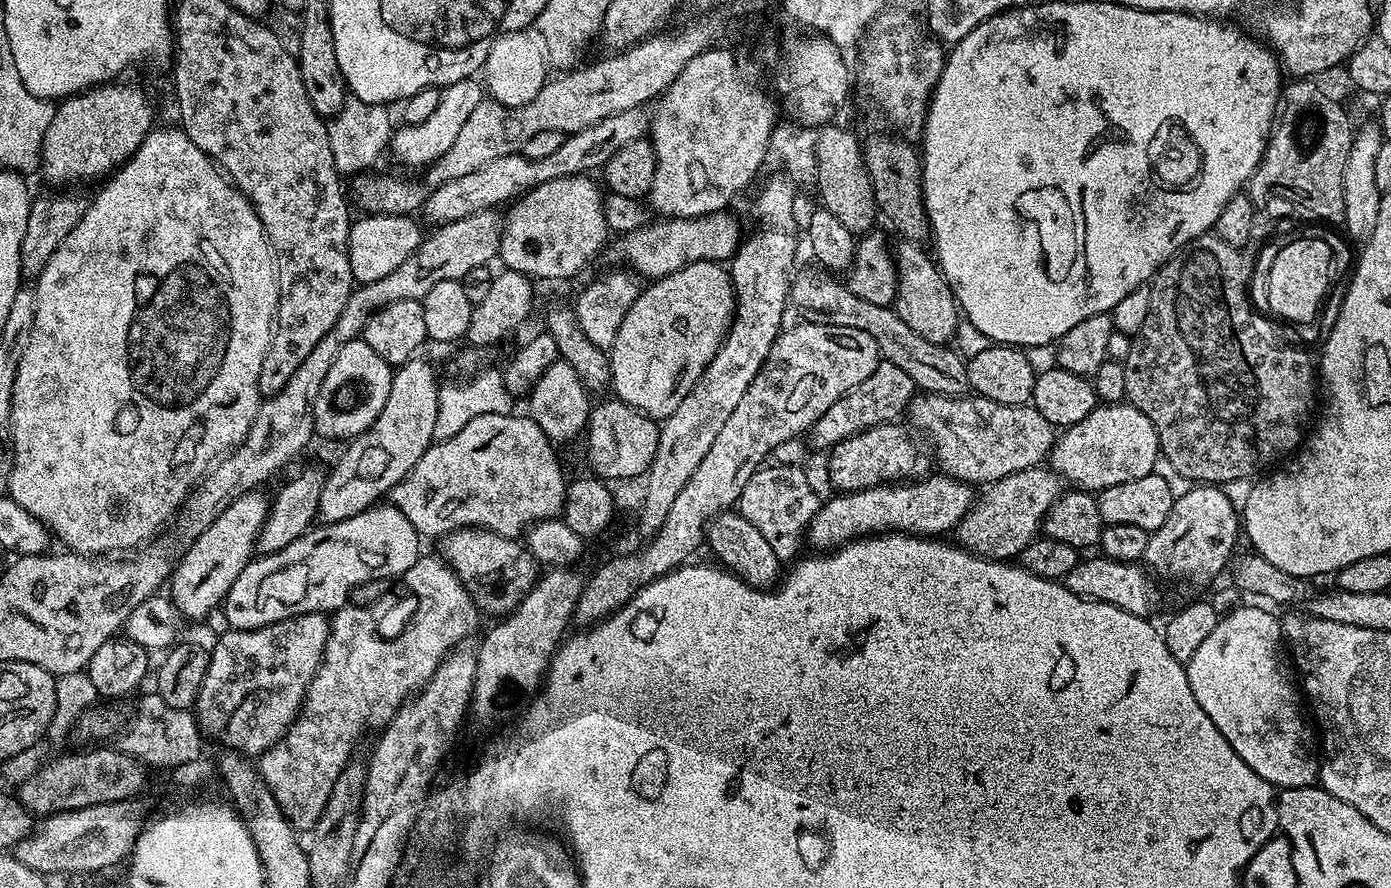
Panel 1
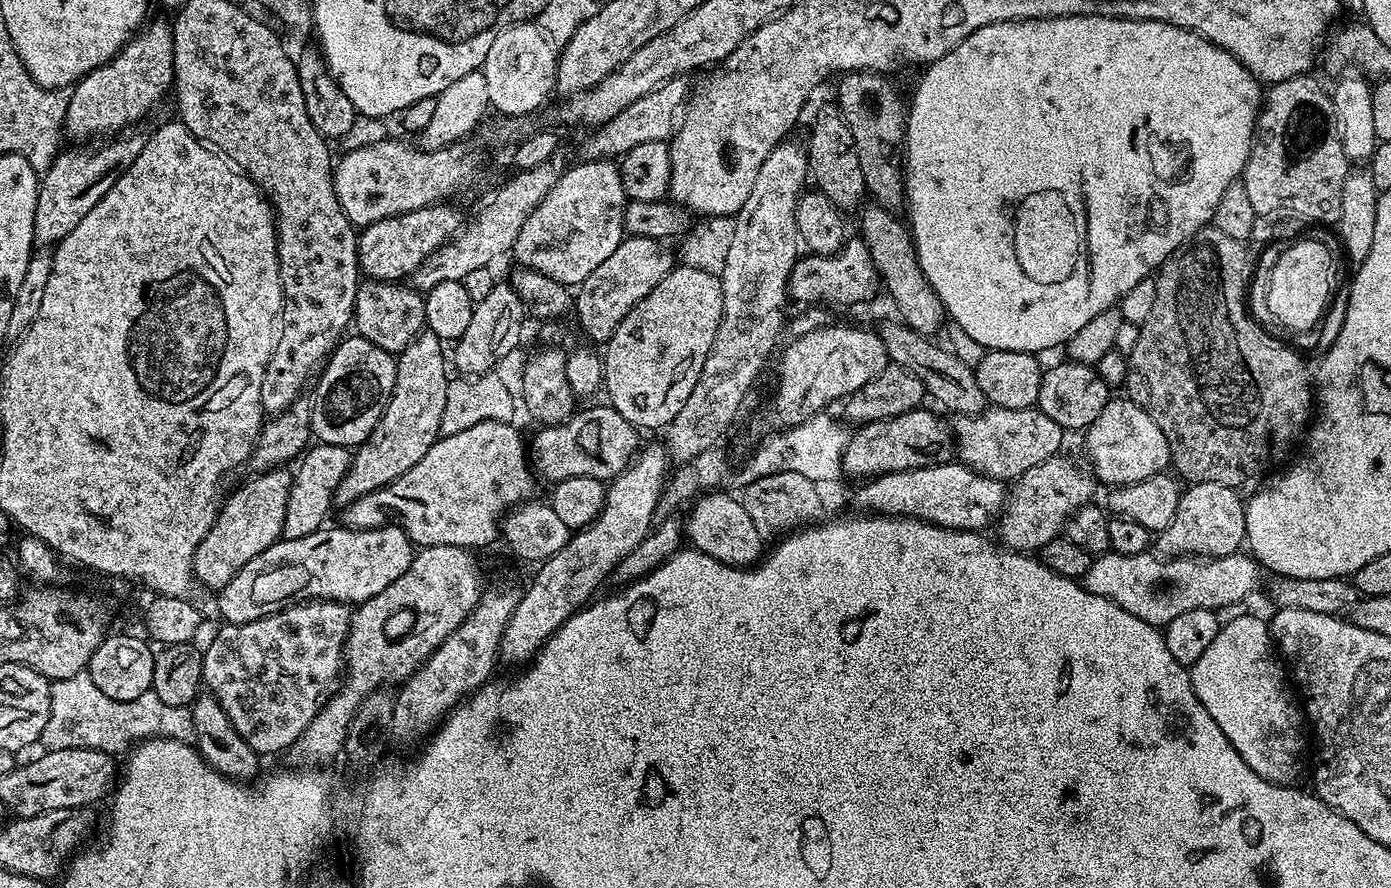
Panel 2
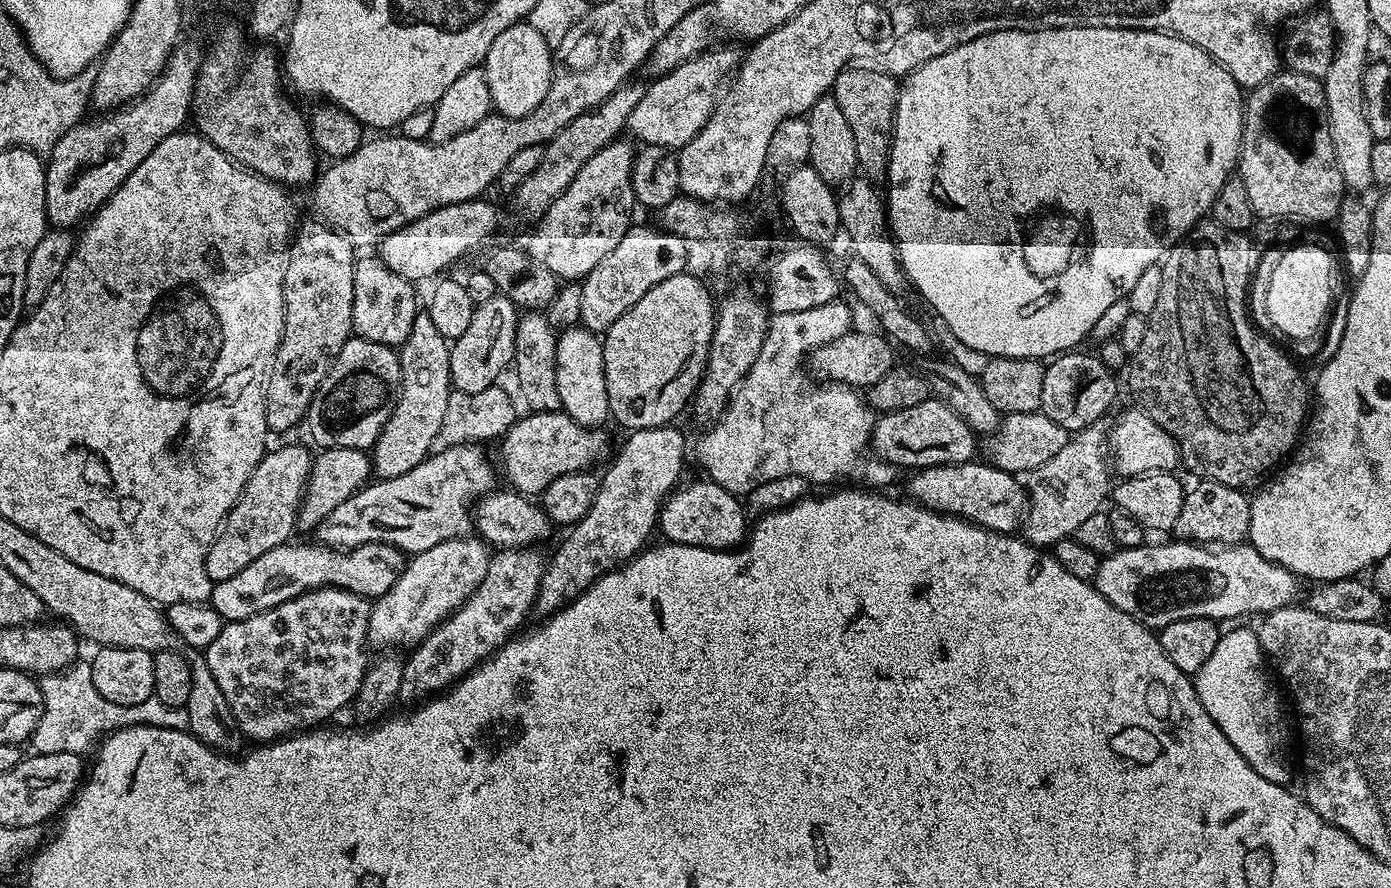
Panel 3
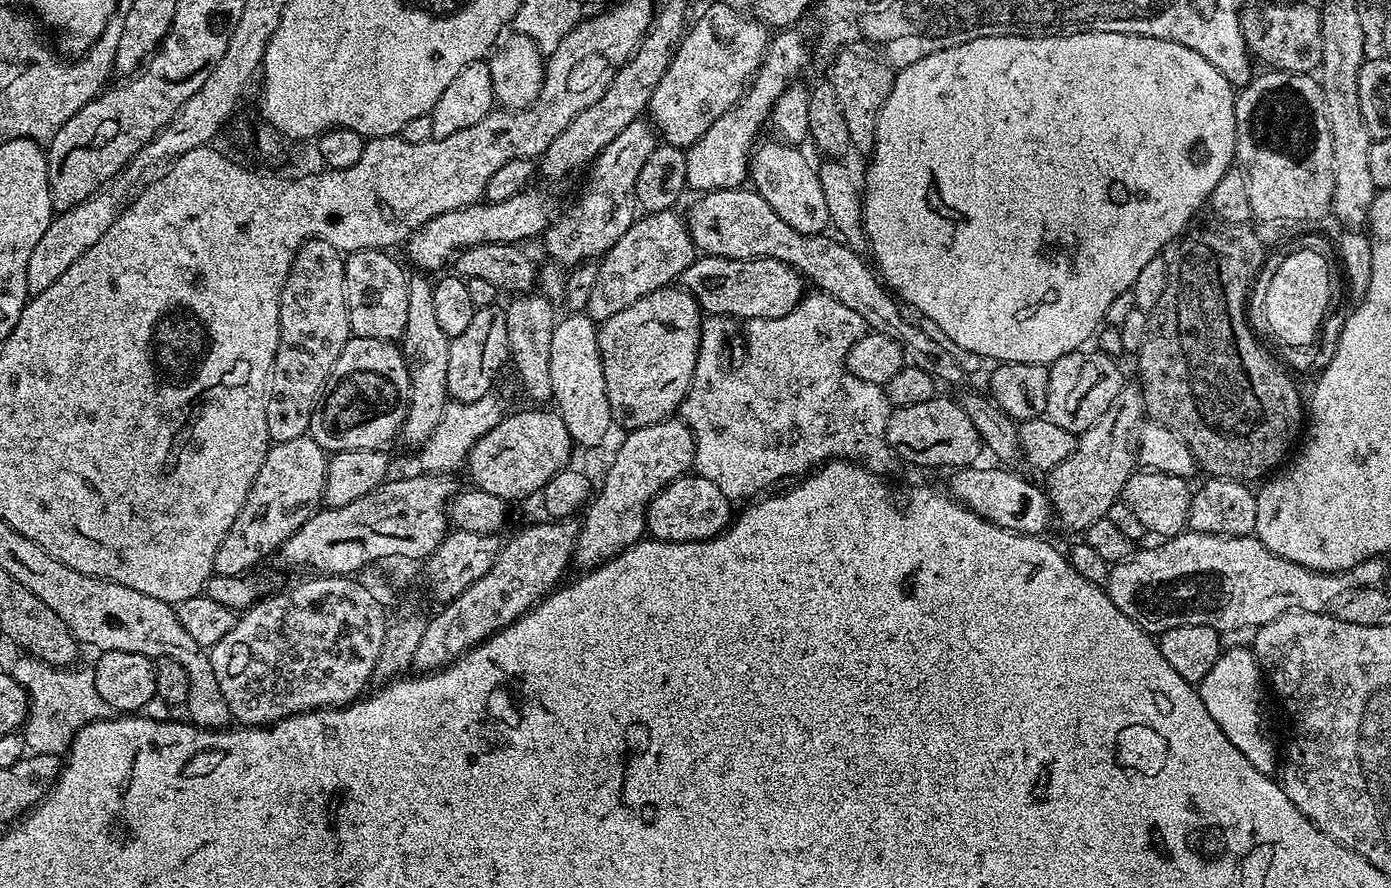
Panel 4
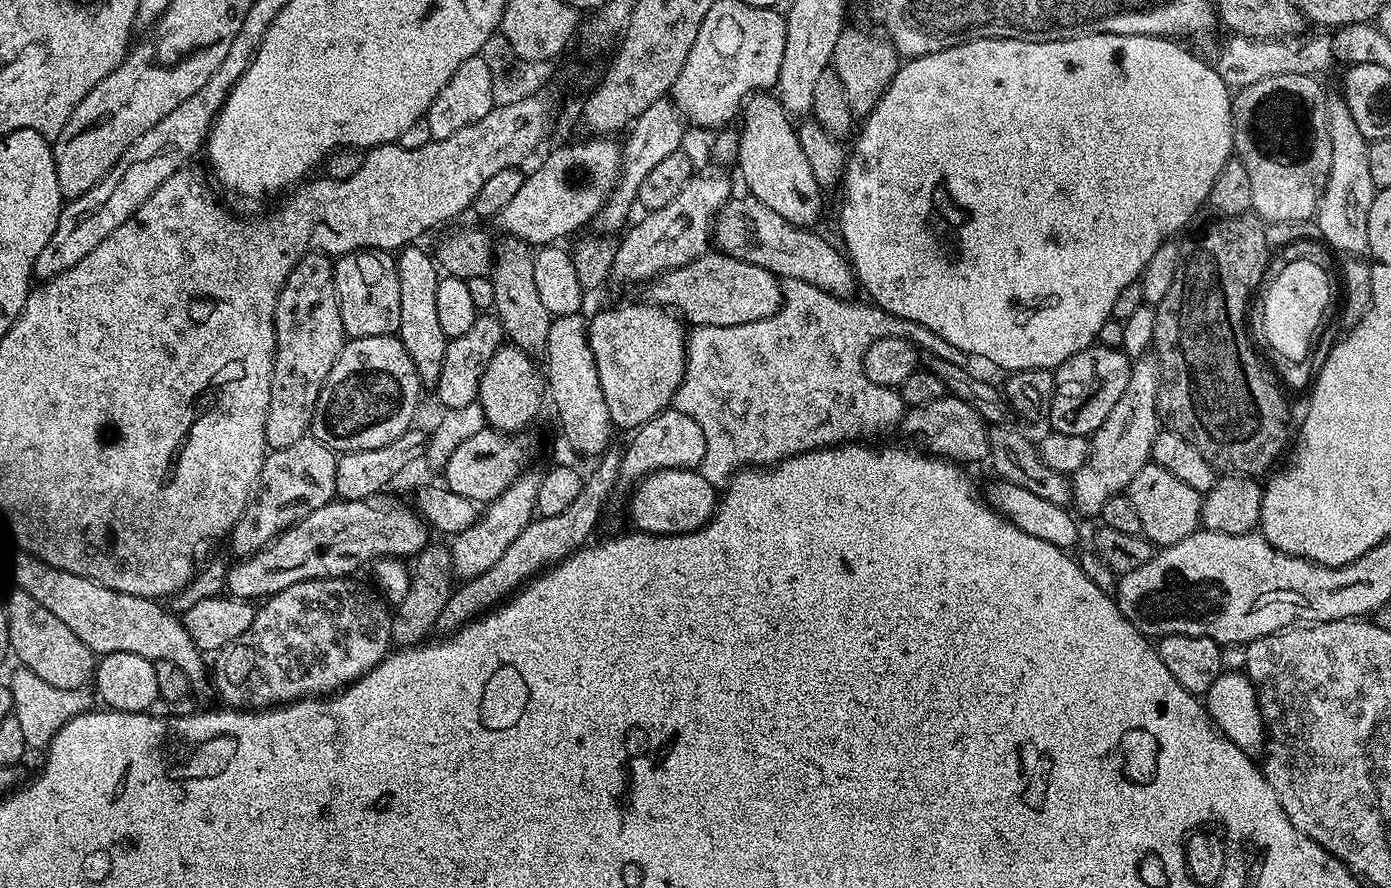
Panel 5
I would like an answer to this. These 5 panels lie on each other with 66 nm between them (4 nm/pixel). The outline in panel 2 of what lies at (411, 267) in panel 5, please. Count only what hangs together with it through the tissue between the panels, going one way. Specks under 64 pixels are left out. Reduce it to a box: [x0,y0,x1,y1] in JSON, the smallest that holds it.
[335,330,450,506]

